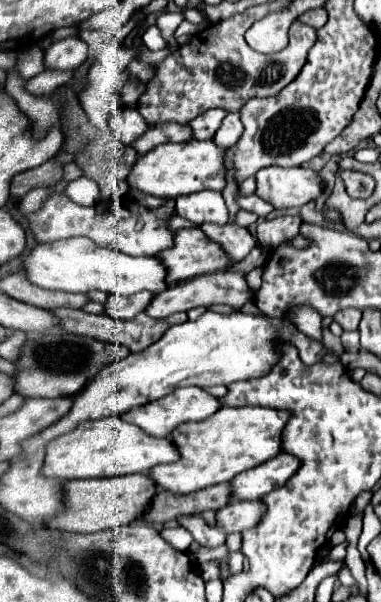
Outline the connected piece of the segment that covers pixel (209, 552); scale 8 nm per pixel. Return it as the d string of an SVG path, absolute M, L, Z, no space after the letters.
M192 542L190 544L190 548L188 548L188 554L190 554L190 558L194 560L194 562L198 562L198 564L202 564L202 562L208 562L208 560L226 560L226 556L228 556L228 548L226 548L226 544L222 544L222 546L218 546L218 548L206 548L206 546L198 546L196 542Z

